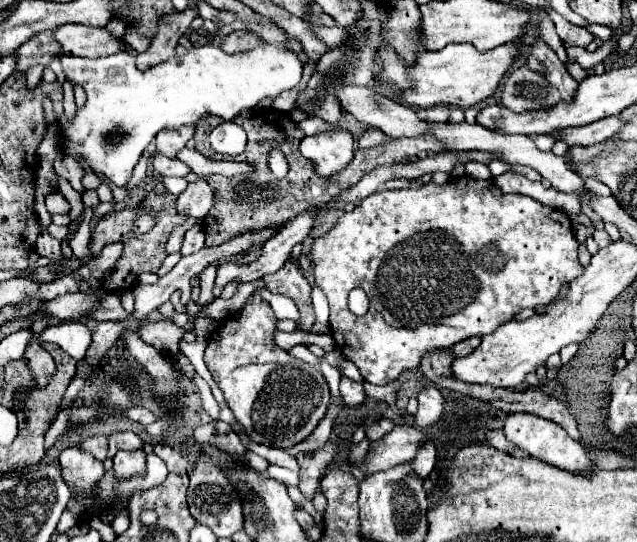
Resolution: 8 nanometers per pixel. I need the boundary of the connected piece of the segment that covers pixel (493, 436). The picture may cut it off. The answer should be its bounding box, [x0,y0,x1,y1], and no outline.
[484,429,516,454]

